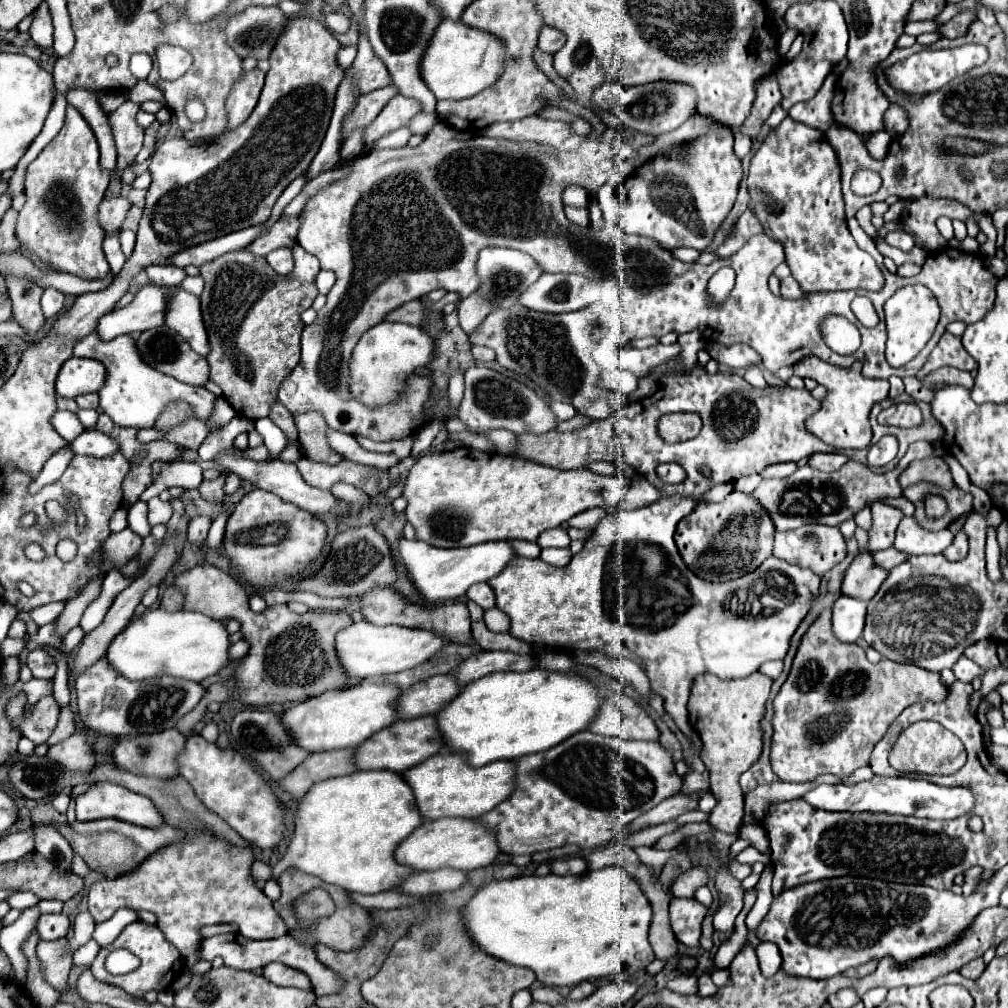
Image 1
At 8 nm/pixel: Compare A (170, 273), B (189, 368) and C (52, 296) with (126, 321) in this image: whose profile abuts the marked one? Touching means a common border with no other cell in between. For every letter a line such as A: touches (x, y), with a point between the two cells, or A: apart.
A: touches (160, 284)
B: touches (149, 329)
C: apart

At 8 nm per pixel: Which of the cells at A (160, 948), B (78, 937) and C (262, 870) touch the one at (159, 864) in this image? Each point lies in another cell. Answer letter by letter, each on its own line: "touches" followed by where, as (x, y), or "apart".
A: touches (173, 945)
B: touches (91, 916)
C: touches (250, 872)

